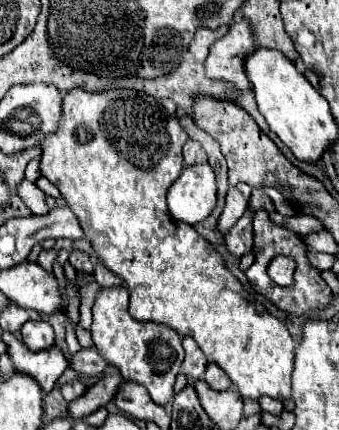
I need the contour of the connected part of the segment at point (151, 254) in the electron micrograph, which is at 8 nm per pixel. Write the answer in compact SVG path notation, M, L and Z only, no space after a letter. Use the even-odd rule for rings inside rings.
M73 88L71 92L65 94L63 104L61 104L61 120L59 120L59 128L53 134L47 134L47 138L43 140L43 156L41 156L41 172L45 174L45 178L49 182L53 182L61 194L63 200L67 202L67 206L71 206L71 210L75 210L85 236L91 238L93 250L99 256L99 260L111 270L115 272L127 286L129 290L129 314L135 320L141 322L159 322L159 324L167 324L173 330L179 332L179 336L193 336L195 342L199 344L199 348L205 352L207 358L211 358L213 362L217 362L225 374L231 378L231 382L239 388L243 398L251 398L251 400L259 400L261 396L271 396L277 398L281 402L291 400L291 366L293 366L293 356L295 356L295 346L293 346L293 338L287 332L285 324L281 320L277 320L273 314L265 314L265 310L261 310L255 302L253 296L243 288L243 284L229 272L229 268L223 264L221 254L211 248L211 244L197 234L197 230L189 224L181 224L175 218L171 218L169 210L167 210L167 190L169 186L179 178L181 170L183 170L183 156L181 156L181 148L187 140L187 132L183 130L183 126L179 124L179 120L175 116L171 116L153 96L149 94L141 94L135 90L99 90L99 92L89 92L83 88Z

